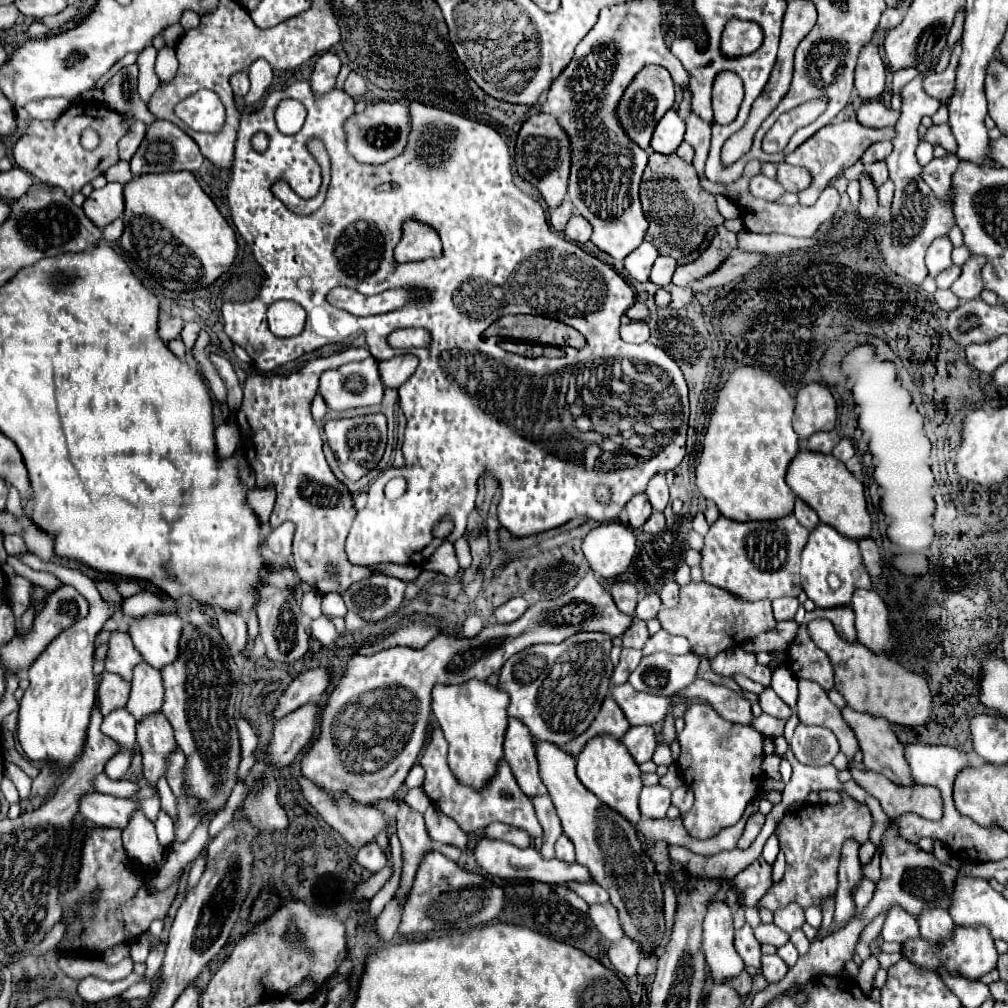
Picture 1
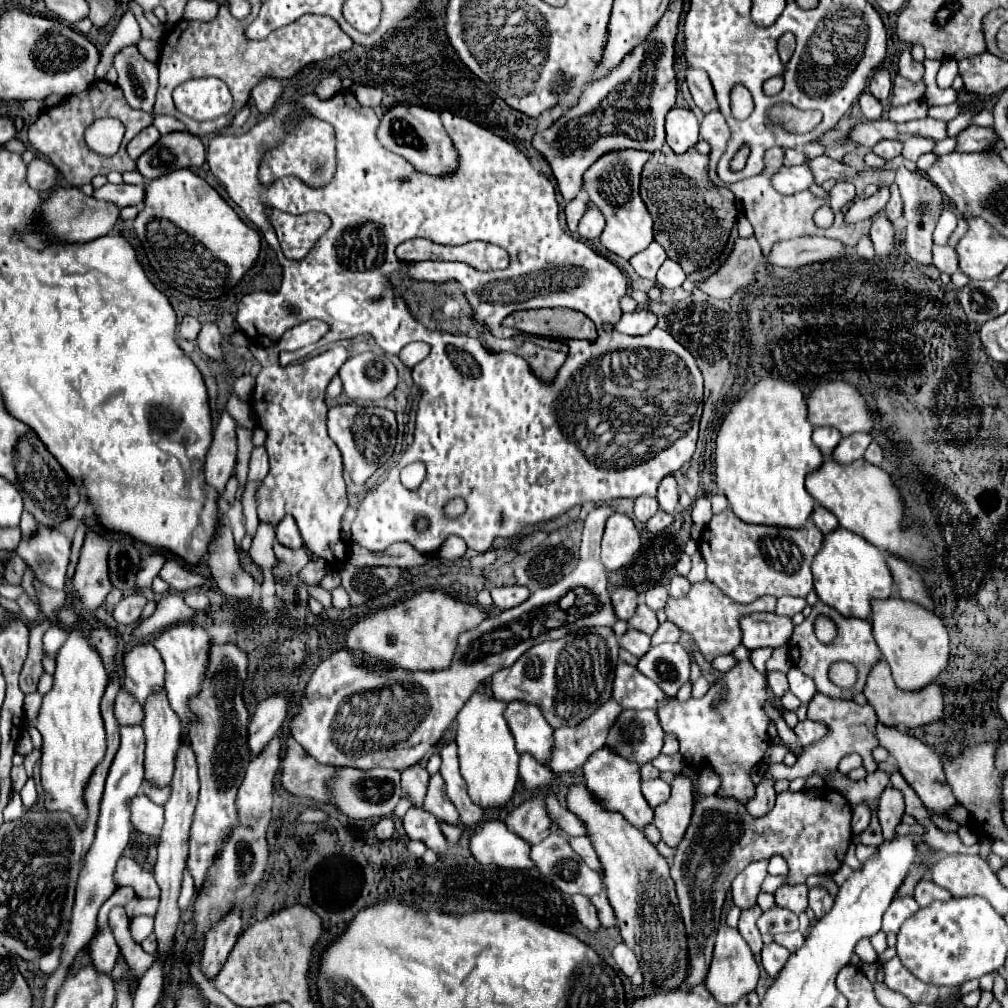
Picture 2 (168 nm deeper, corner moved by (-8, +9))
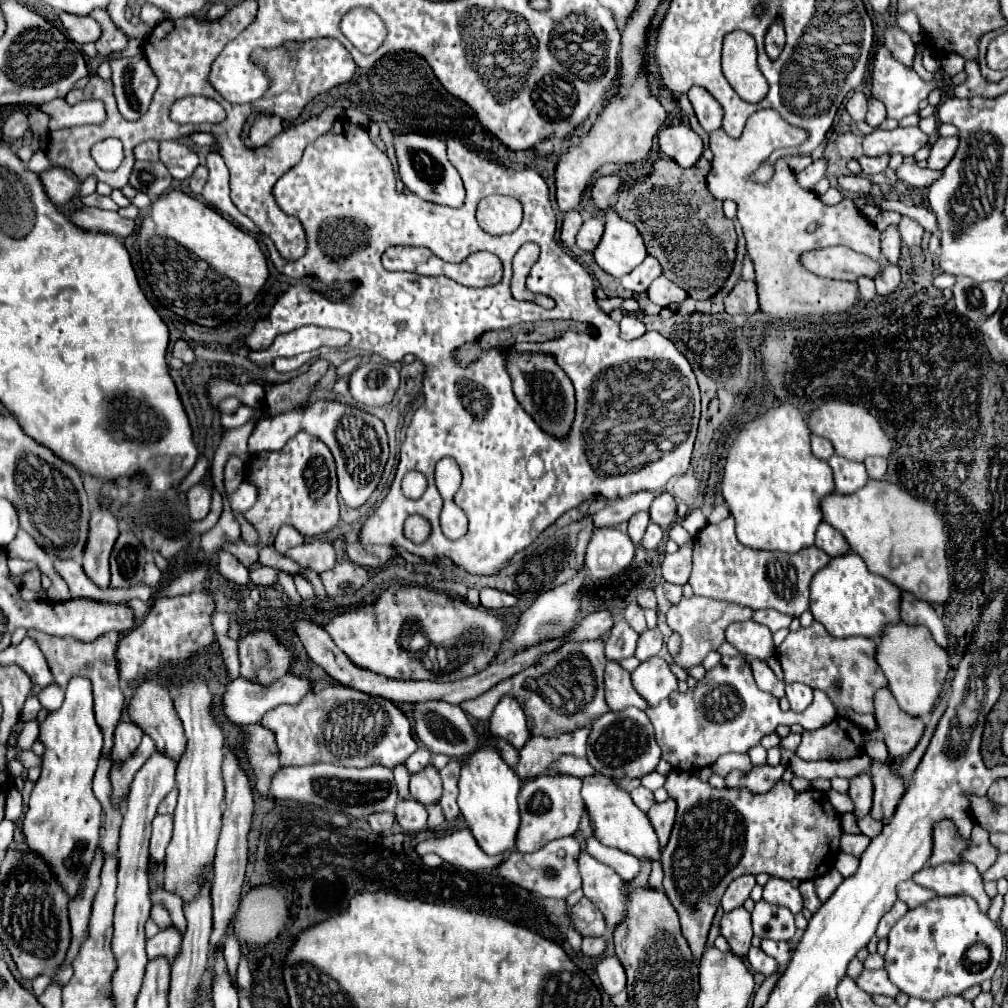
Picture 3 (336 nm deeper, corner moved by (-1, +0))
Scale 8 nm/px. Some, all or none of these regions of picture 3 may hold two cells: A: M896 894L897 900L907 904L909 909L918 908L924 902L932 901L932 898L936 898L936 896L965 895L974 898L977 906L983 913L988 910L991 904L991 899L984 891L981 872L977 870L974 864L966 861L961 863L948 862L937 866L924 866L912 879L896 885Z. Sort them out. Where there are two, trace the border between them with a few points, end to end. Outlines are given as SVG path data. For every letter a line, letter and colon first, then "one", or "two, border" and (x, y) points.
A: two, border (911, 879), (919, 885), (931, 889), (937, 895)

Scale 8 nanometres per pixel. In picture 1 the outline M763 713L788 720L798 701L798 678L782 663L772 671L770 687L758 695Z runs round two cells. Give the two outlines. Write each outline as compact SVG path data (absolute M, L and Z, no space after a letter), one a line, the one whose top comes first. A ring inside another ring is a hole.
M782 663L779 668L772 671L771 689L779 695L779 698L790 706L790 709L796 709L798 701L798 678Z
M765 687L765 690L763 690L758 697L758 702L763 713L770 714L770 716L775 716L783 720L788 720L792 715L790 706L787 706L771 687Z

